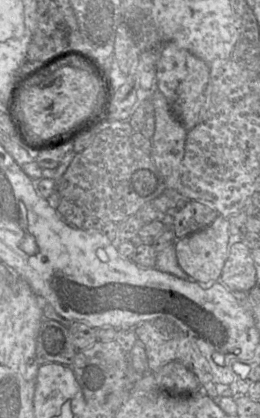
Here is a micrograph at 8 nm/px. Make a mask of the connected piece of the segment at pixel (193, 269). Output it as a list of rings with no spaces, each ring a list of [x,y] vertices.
[[[218,215],[208,227],[175,241],[178,263],[182,270],[193,278],[193,282],[206,283],[217,281],[222,283],[219,279],[232,243],[233,236],[230,233],[229,222],[227,218]]]

